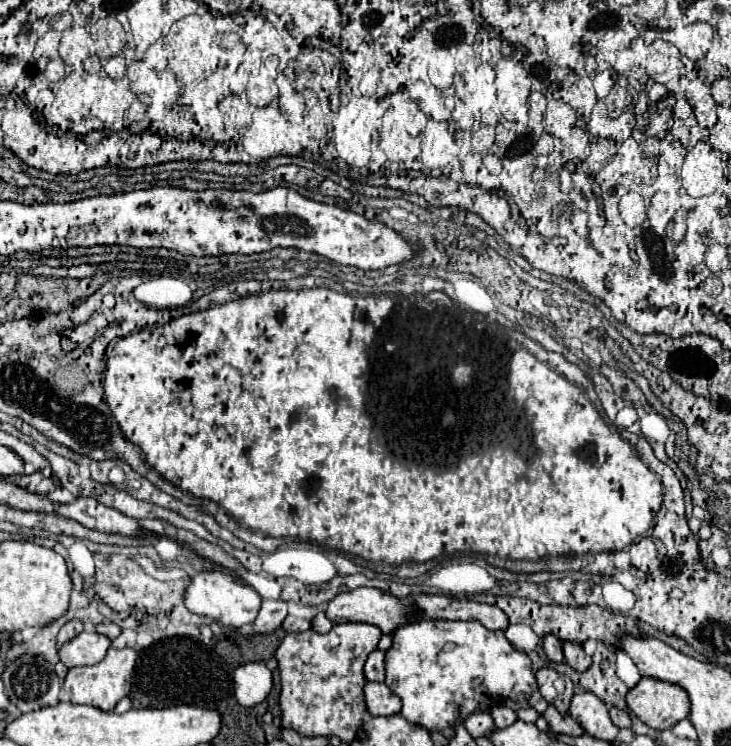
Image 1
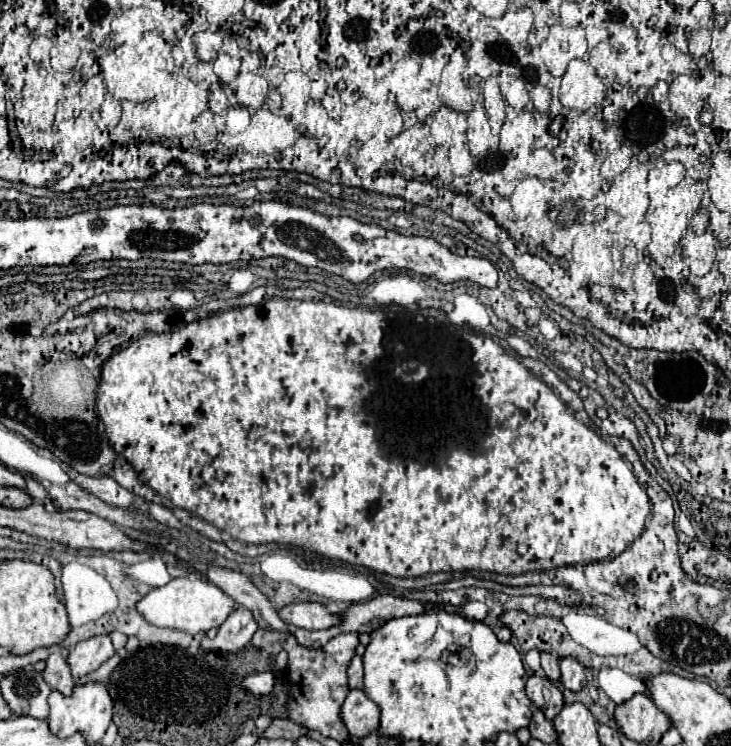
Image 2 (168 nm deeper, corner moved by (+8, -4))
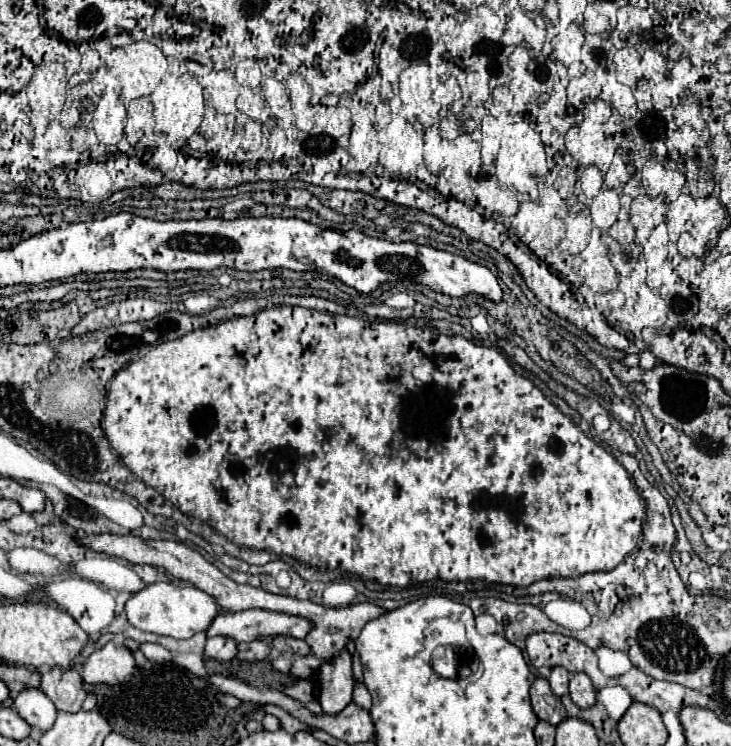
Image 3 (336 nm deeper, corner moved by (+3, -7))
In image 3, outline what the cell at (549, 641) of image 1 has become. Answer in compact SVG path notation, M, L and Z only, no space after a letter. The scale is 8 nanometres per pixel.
M558 666L558 668L552 668L552 674L548 678L550 682L550 688L556 696L564 696L568 694L568 682L570 682L570 672L566 672L566 668Z

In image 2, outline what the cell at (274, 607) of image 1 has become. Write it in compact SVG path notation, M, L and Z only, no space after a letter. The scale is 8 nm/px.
M247 609L233 611L217 629L217 635L213 639L203 639L205 651L221 651L221 653L235 653L243 649L253 633L257 631L257 623L253 621L253 615Z

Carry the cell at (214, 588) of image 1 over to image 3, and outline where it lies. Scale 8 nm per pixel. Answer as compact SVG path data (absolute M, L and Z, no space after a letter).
M156 582L136 592L126 602L126 616L132 626L144 632L154 632L162 636L172 636L178 640L186 640L198 632L206 632L210 628L214 616L220 614L218 602L214 596L202 592L196 586L178 586L174 582Z

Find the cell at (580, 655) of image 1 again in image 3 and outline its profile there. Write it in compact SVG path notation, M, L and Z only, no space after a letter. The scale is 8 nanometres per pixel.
M584 672L570 676L570 698L580 708L590 708L596 702L596 688Z

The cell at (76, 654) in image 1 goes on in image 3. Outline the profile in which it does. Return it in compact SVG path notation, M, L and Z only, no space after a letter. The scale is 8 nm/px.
M110 640L82 662L82 680L88 684L122 684L134 674L132 652L120 642Z

